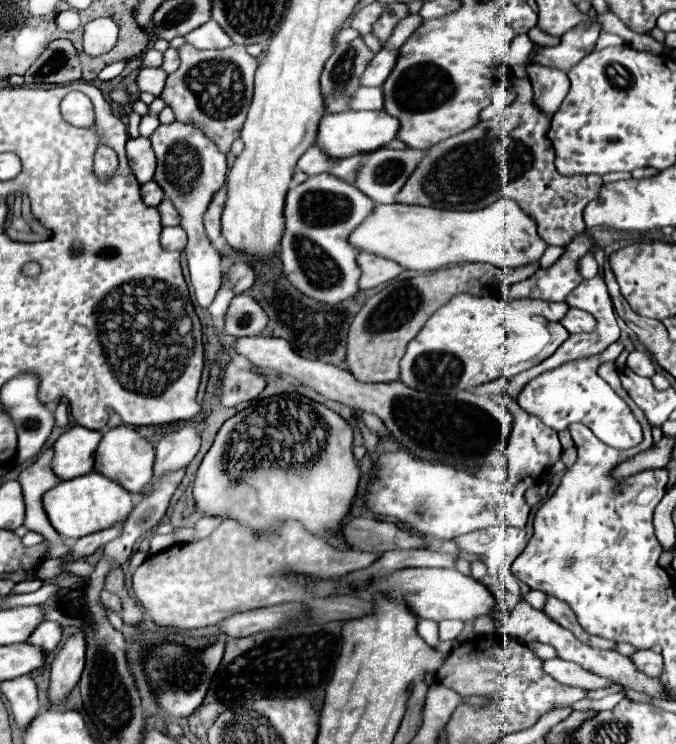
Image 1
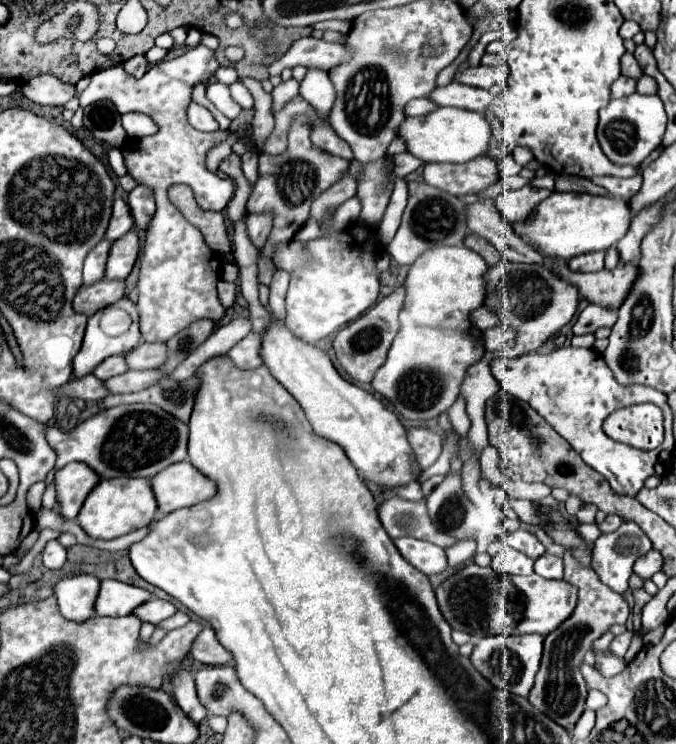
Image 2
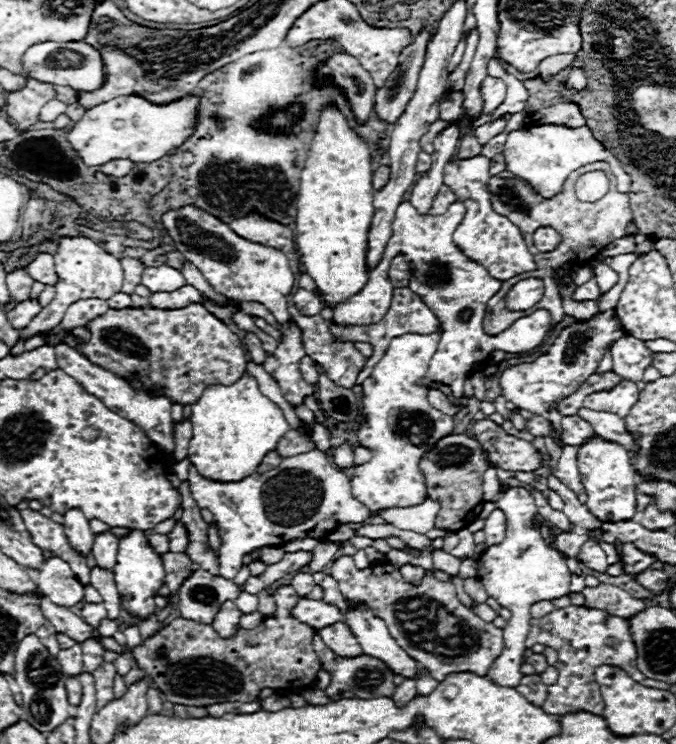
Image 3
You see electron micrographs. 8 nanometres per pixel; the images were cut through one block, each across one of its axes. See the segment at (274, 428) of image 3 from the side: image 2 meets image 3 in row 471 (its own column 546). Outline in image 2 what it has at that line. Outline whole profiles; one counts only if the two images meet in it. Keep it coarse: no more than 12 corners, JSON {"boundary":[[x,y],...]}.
{"boundary":[[554,190],[514,222],[566,262],[628,232],[622,198]]}

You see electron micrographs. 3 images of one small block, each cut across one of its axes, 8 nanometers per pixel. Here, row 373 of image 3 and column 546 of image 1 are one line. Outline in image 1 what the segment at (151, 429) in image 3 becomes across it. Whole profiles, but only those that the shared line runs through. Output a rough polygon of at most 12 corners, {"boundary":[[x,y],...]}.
{"boundary":[[526,68],[536,106],[552,116],[570,88],[566,72]]}

